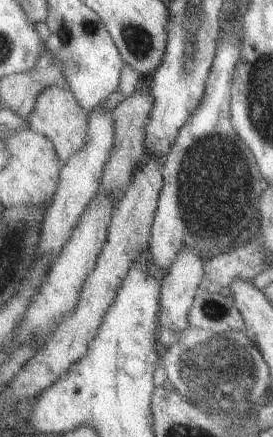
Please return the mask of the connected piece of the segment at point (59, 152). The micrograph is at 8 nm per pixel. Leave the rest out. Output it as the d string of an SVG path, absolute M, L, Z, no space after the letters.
M52 84L38 94L33 110L25 121L30 130L43 135L52 142L54 153L64 163L85 144L88 113L77 106L75 97L69 88Z

